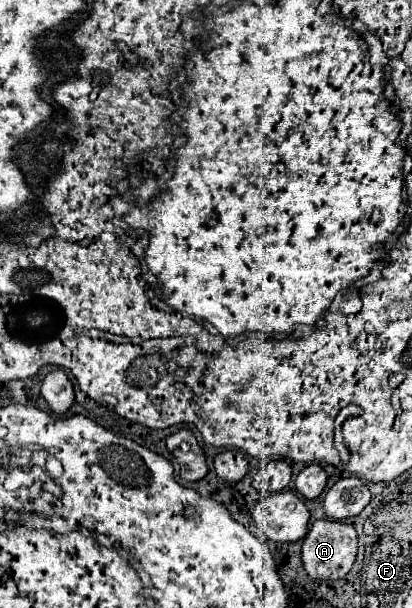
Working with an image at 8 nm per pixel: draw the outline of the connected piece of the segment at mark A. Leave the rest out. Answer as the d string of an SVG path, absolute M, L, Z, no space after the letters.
M318 519L312 523L310 531L302 541L302 563L306 573L316 581L342 579L350 571L356 559L356 551L358 551L358 535L352 525L330 519Z

